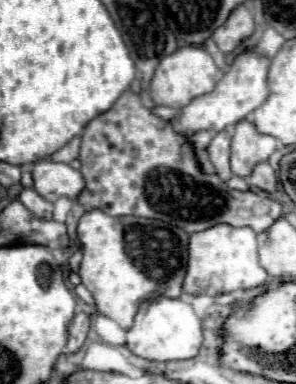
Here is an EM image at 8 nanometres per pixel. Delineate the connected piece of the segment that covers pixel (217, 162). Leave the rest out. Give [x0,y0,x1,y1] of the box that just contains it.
[208,131,234,181]

